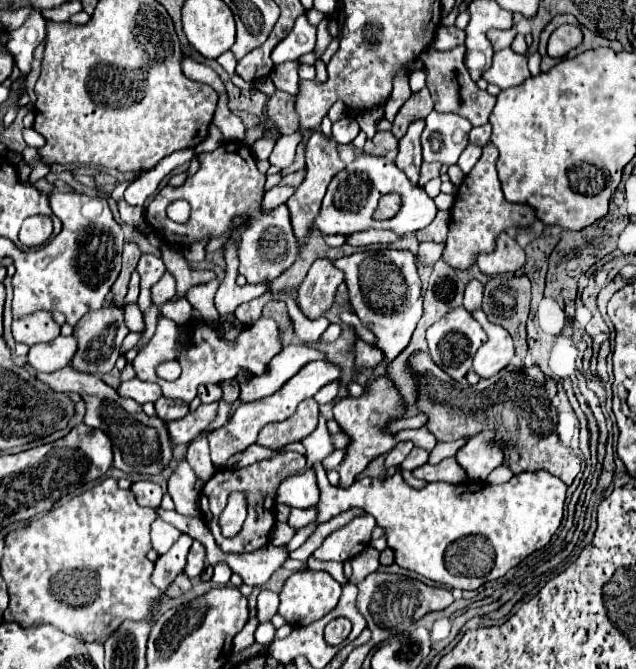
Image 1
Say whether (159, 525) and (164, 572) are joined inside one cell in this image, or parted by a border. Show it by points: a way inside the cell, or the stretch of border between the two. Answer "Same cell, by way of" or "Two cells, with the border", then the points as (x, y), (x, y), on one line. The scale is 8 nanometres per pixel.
Two cells, with the border (160, 556), (164, 555), (165, 553), (167, 553), (167, 551), (169, 551), (169, 549), (179, 540), (179, 537), (182, 535), (182, 533)

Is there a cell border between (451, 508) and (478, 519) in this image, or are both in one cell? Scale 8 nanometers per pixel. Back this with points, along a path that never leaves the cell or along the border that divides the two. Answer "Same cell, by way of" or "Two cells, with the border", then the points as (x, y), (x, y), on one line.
Same cell, by way of (459, 521)

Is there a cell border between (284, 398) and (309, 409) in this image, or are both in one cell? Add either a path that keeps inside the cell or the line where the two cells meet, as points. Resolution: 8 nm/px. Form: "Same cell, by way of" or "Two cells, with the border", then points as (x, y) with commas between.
Two cells, with the border (256, 443), (259, 431), (265, 425), (273, 421), (288, 419), (291, 415), (295, 414), (301, 401), (314, 398)

